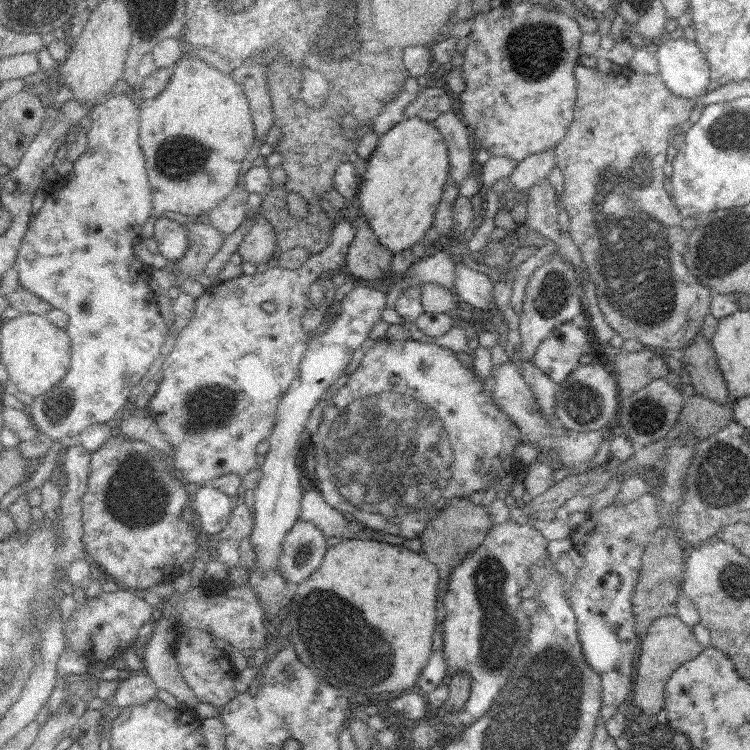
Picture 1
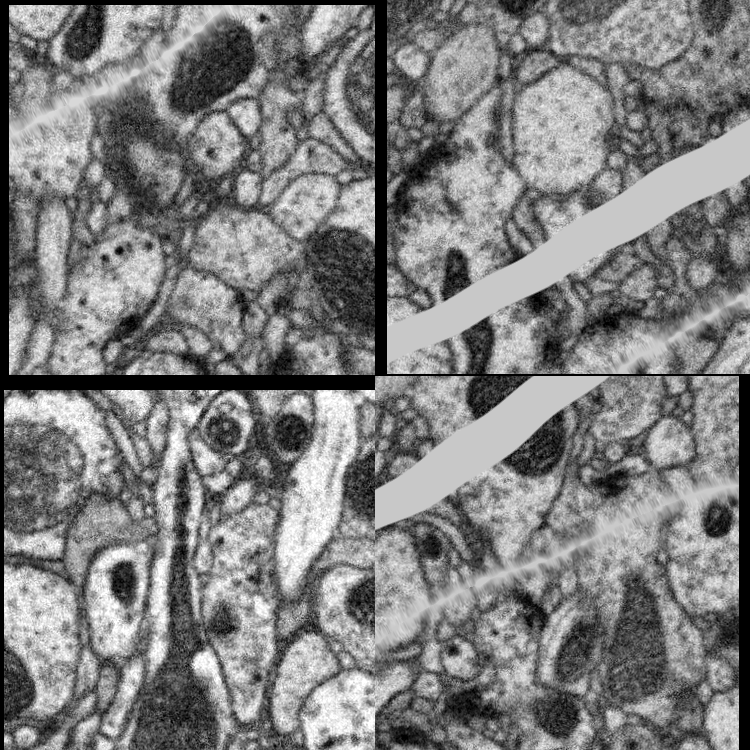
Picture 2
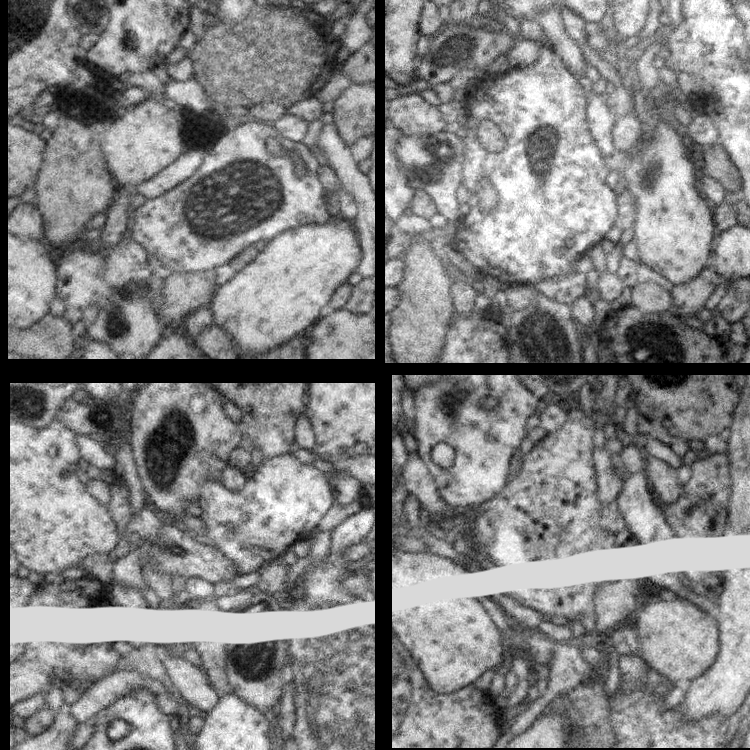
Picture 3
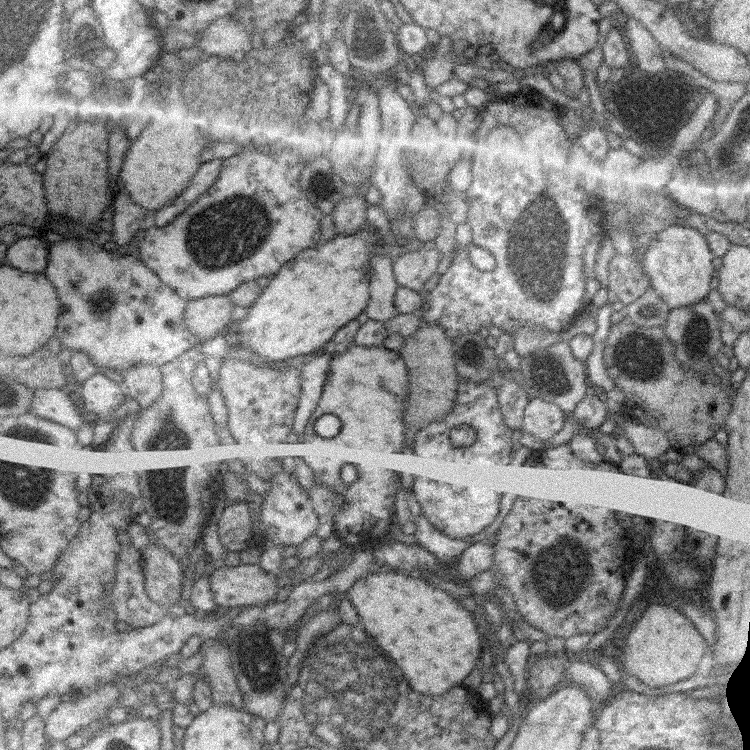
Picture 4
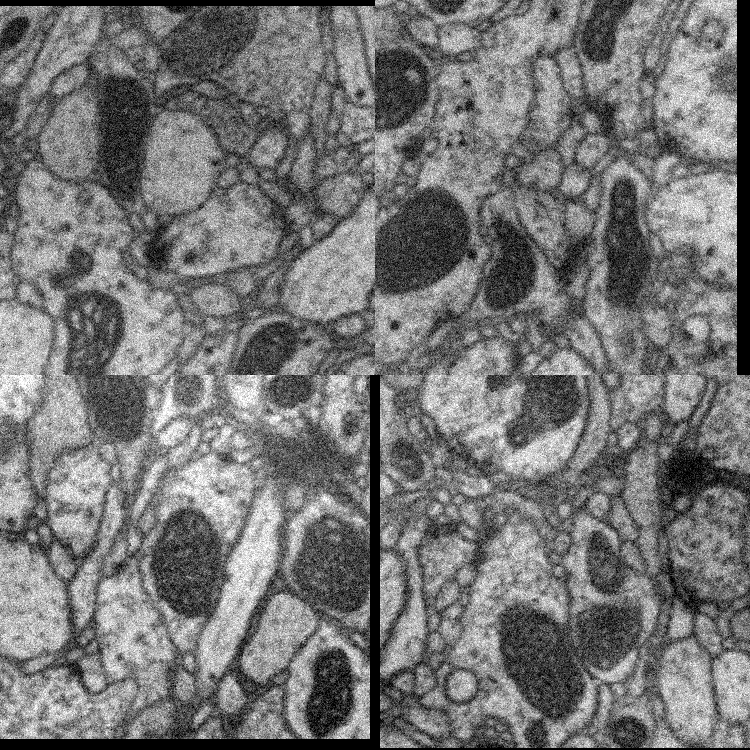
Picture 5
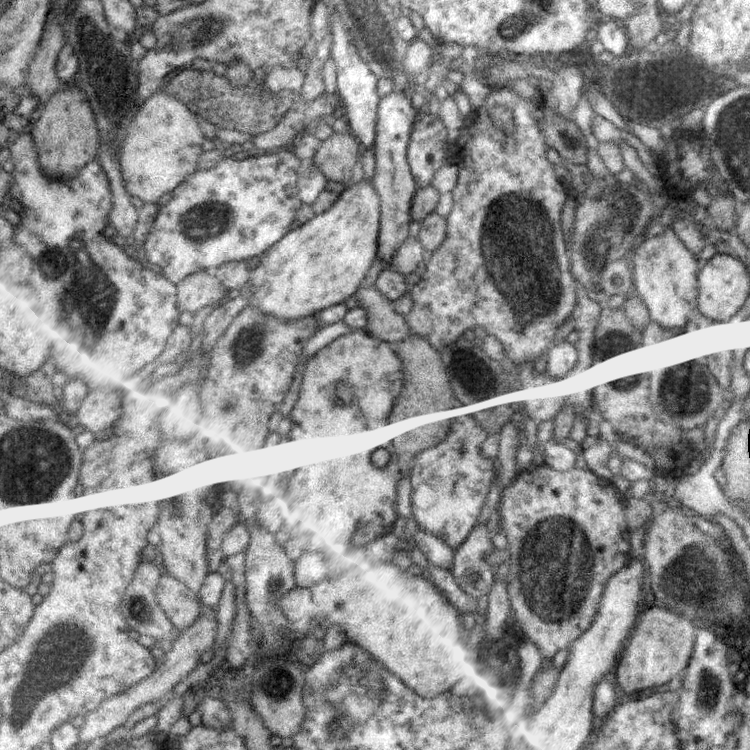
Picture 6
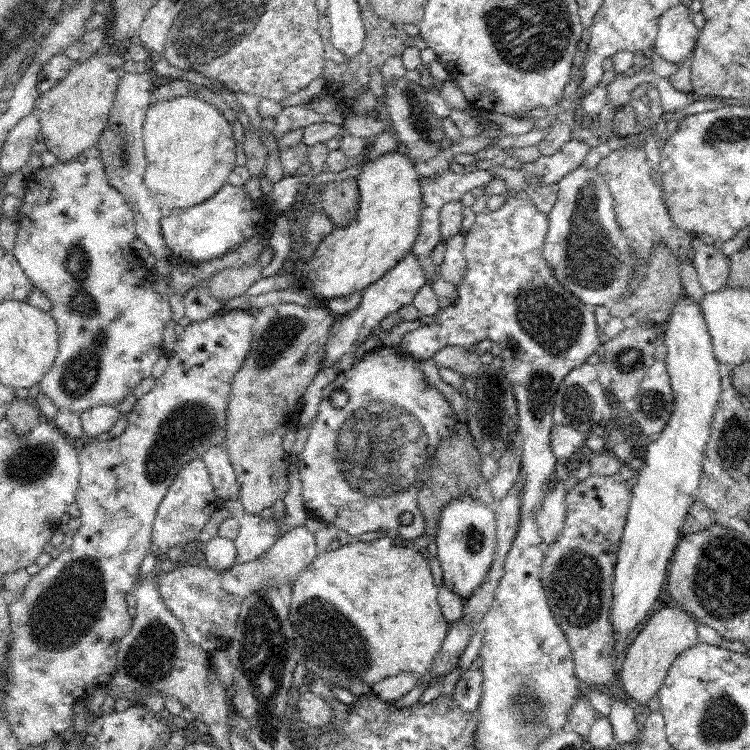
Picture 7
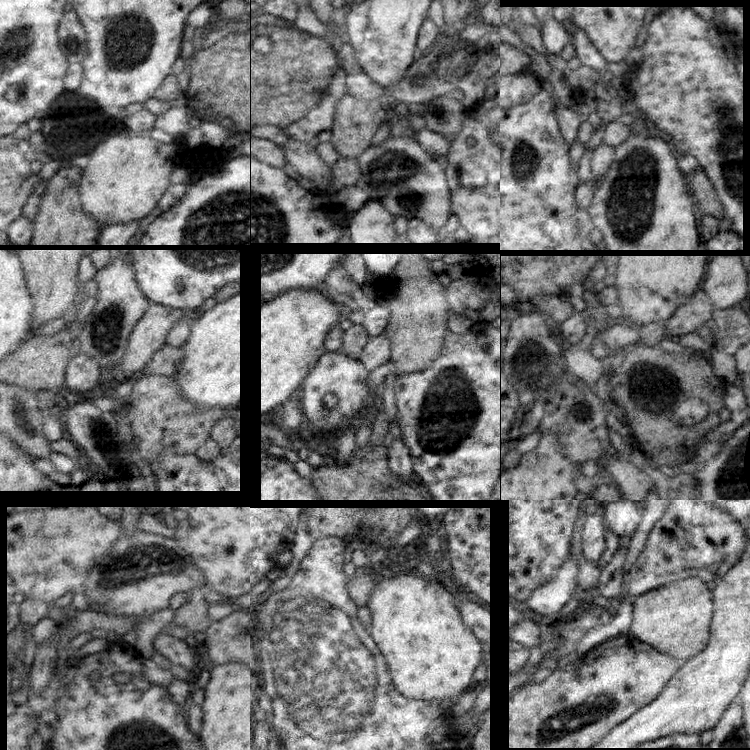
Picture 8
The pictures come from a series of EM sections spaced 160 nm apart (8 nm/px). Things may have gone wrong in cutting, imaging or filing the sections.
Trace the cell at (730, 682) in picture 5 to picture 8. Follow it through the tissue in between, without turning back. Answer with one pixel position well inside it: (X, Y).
(725, 281)

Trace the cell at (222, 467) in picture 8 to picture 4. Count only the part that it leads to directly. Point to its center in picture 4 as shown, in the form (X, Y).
(287, 515)

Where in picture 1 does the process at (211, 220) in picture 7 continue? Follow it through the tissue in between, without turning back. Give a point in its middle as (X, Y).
(173, 238)

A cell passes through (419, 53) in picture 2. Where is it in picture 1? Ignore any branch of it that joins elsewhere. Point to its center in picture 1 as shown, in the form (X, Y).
(26, 65)

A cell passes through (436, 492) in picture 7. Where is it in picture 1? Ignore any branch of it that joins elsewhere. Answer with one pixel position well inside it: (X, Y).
(458, 532)

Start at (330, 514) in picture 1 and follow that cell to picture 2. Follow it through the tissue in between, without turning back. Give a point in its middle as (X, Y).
(313, 156)

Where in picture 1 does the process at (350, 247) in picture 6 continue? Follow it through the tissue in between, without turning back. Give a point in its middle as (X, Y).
(404, 182)

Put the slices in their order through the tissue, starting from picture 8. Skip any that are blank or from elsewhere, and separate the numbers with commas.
8, 3, 4, 6, 5, 7, 2, 1

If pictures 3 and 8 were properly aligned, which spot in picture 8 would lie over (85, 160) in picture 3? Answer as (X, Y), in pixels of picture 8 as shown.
(79, 190)

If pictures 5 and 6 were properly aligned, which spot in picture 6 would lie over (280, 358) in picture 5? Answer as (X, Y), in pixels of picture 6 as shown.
(272, 335)

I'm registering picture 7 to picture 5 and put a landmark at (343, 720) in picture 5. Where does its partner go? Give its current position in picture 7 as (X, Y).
(724, 731)

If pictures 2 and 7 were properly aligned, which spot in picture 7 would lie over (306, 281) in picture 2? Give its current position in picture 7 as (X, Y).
(285, 642)

